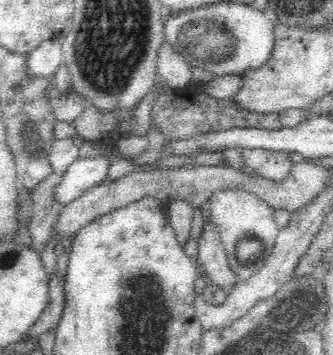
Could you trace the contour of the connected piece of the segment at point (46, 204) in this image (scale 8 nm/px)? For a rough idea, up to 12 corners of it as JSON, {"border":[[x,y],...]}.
{"border":[[65,171],[52,172],[32,194],[32,248],[42,251],[65,206],[56,189]]}

